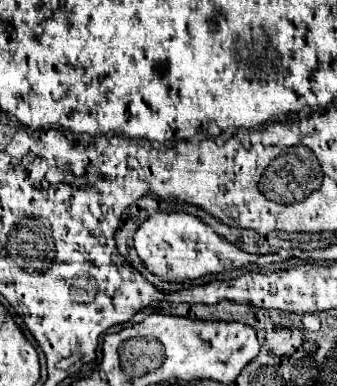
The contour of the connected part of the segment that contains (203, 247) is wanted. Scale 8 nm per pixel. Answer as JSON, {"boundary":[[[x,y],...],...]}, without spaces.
{"boundary":[[[155,212],[149,220],[141,224],[141,228],[135,234],[135,250],[143,262],[143,266],[151,272],[163,278],[163,282],[189,282],[195,278],[203,278],[207,274],[219,274],[227,270],[237,270],[237,268],[247,268],[251,264],[263,266],[269,262],[281,262],[291,256],[299,258],[309,258],[305,252],[285,252],[283,256],[267,254],[267,256],[255,256],[239,250],[237,246],[225,242],[219,238],[209,226],[205,226],[201,220],[197,220],[191,214],[183,212]]]}

